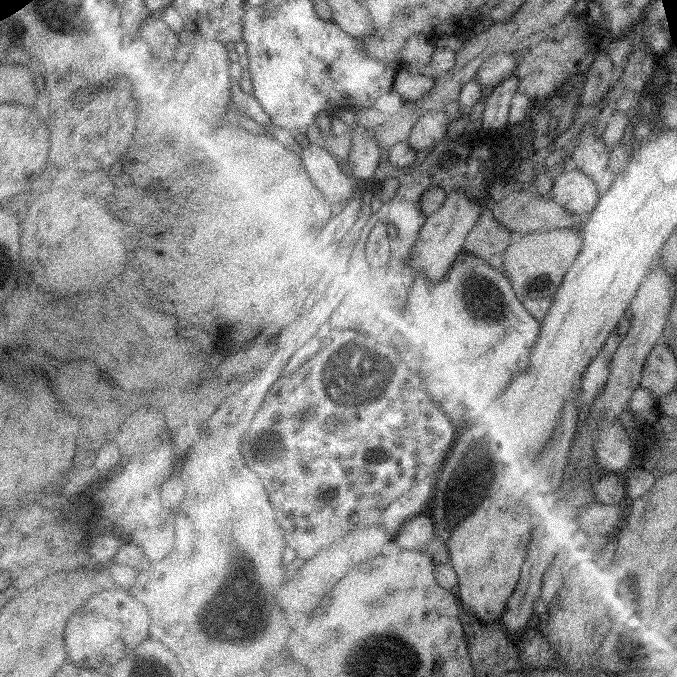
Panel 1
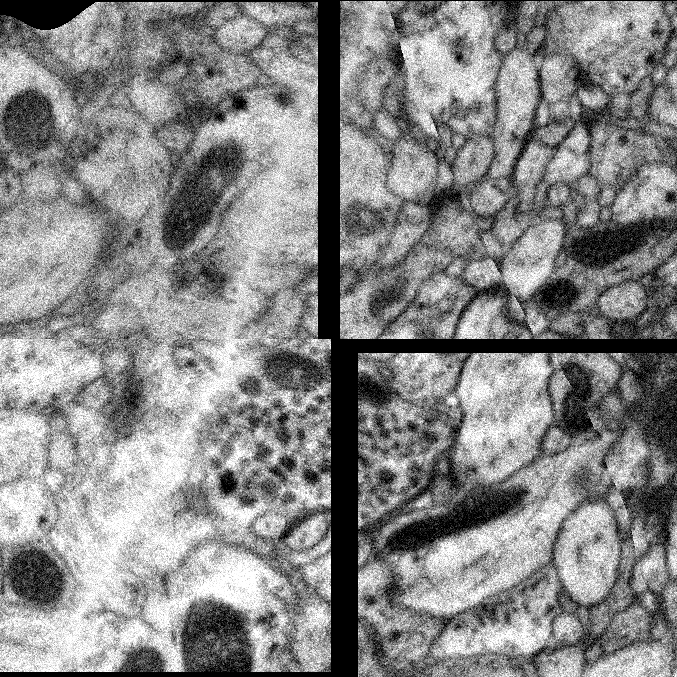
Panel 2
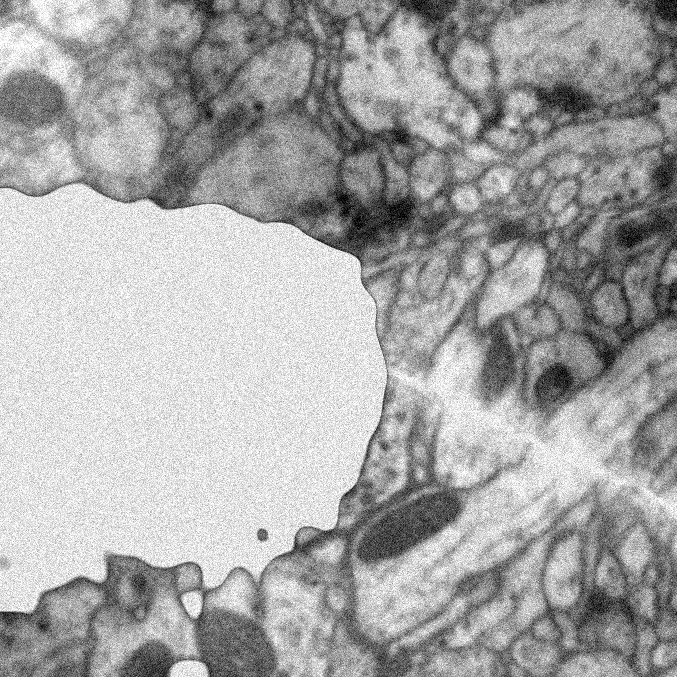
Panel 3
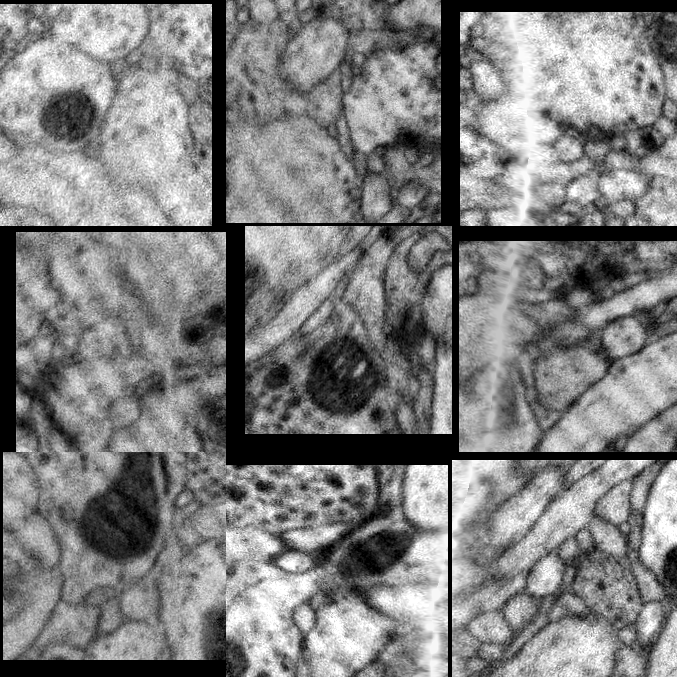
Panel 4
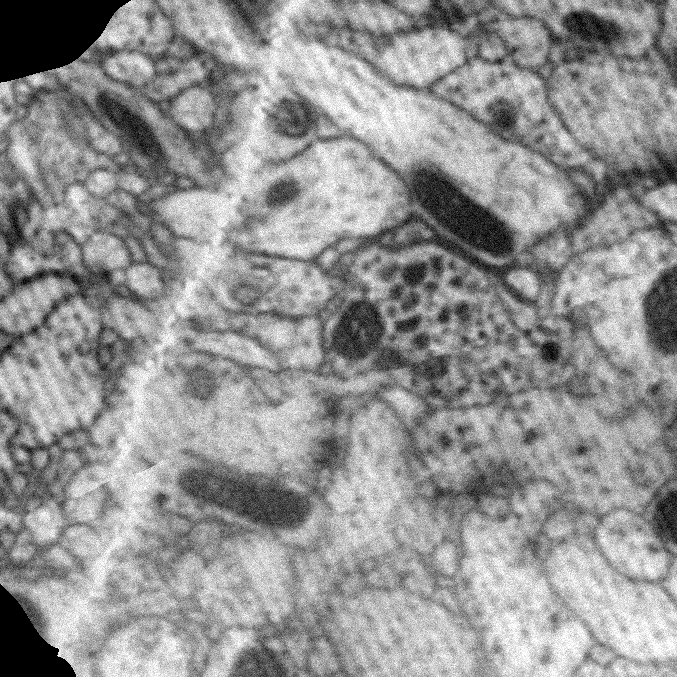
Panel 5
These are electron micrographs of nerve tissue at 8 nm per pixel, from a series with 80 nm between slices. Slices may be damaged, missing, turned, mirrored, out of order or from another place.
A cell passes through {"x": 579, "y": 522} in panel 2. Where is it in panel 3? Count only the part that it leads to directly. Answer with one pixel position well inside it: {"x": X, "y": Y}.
{"x": 563, "y": 576}

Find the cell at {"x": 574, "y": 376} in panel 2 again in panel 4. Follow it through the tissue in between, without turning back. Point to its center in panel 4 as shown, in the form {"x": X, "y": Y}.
{"x": 563, "y": 377}

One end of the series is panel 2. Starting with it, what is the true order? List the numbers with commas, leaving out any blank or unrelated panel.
2, 5, 3, 1, 4

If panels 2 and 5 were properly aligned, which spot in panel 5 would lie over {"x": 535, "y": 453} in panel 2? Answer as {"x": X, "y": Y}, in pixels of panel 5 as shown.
{"x": 349, "y": 146}

